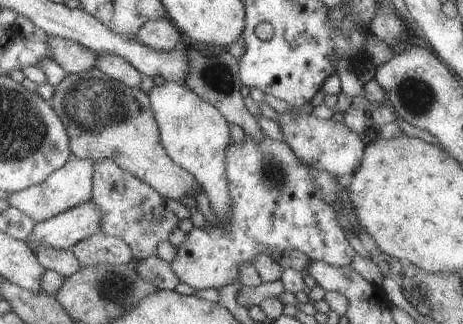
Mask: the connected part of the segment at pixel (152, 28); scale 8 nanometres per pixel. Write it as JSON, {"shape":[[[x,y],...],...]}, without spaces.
{"shape":[[[166,17],[158,21],[148,21],[139,29],[137,39],[156,51],[172,51],[180,46],[182,32],[175,22]]]}

